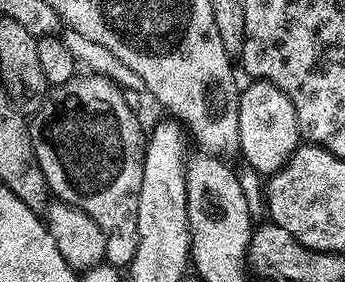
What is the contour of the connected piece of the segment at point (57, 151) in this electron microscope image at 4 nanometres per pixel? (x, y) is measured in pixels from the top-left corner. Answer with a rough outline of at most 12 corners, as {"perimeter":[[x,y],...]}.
{"perimeter":[[99,74],[30,119],[48,191],[130,266],[145,130]]}

